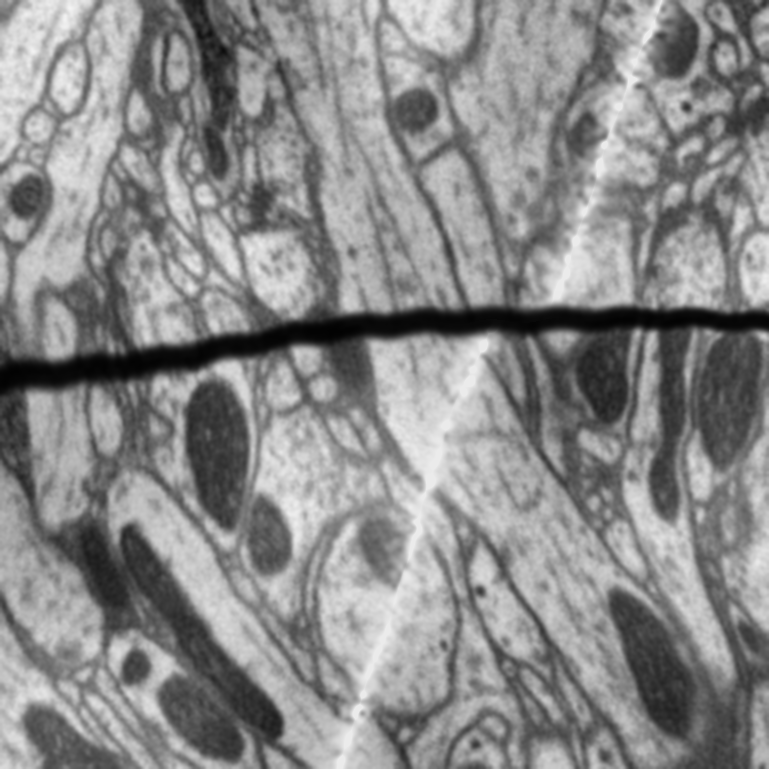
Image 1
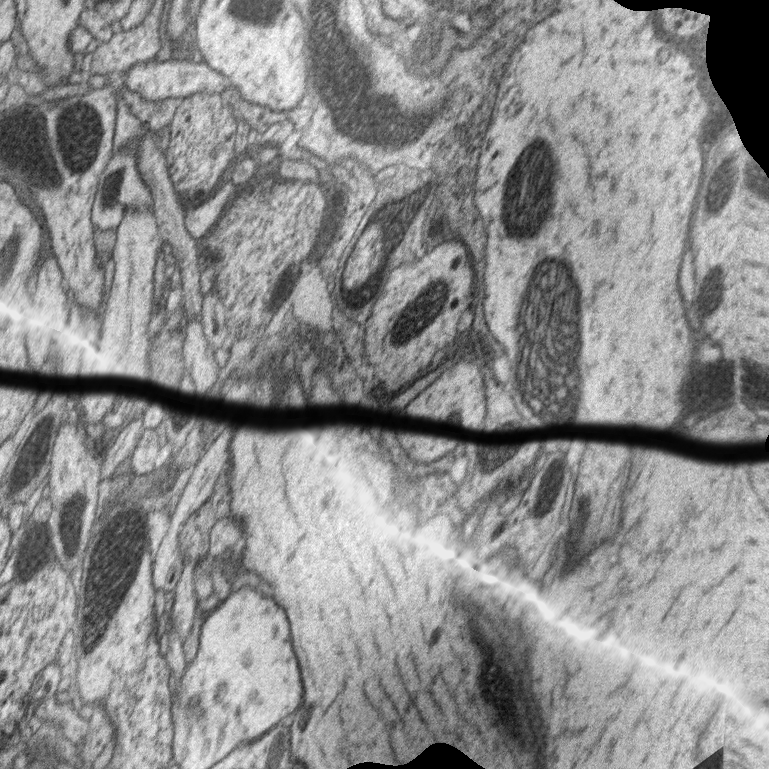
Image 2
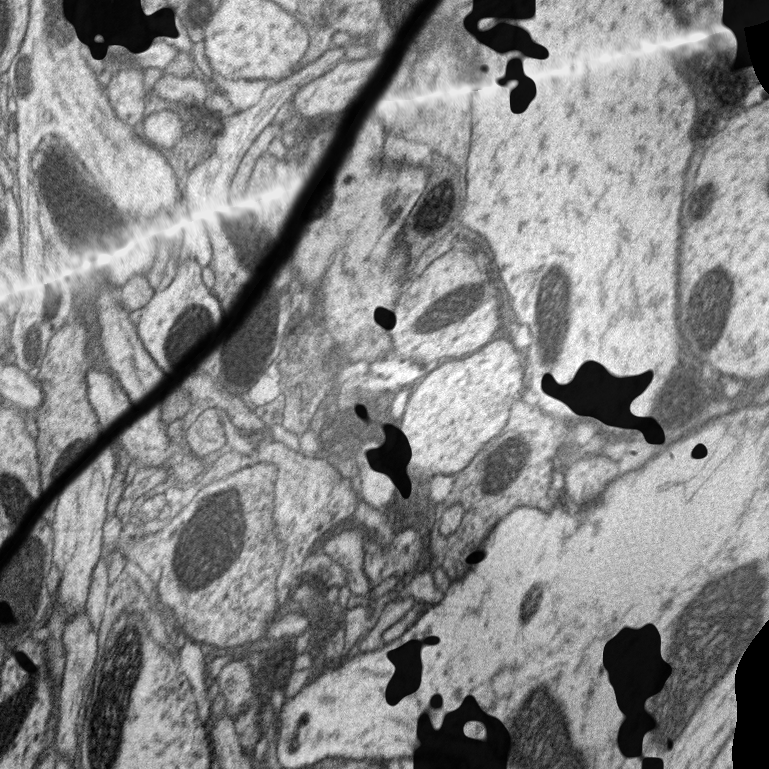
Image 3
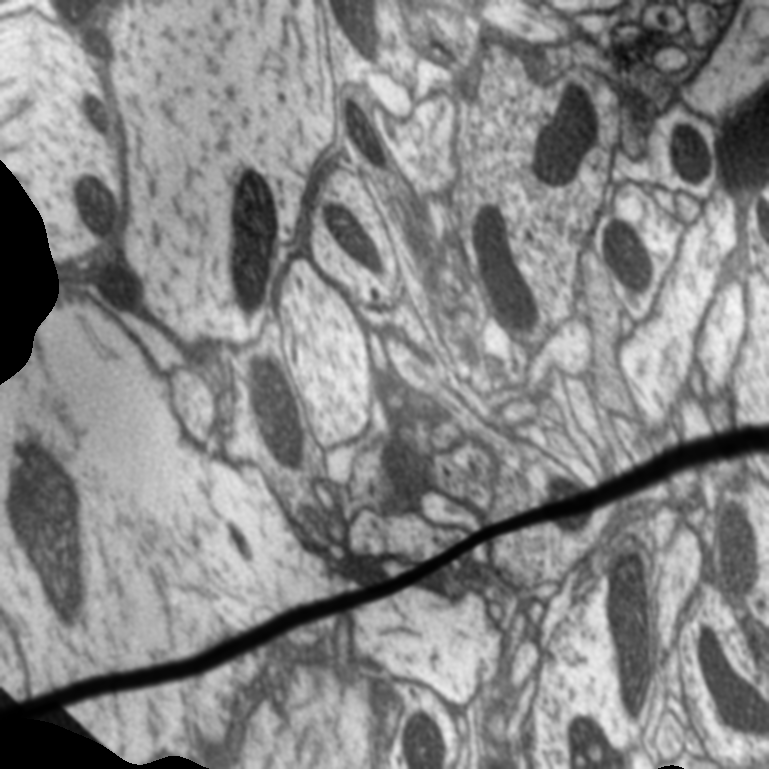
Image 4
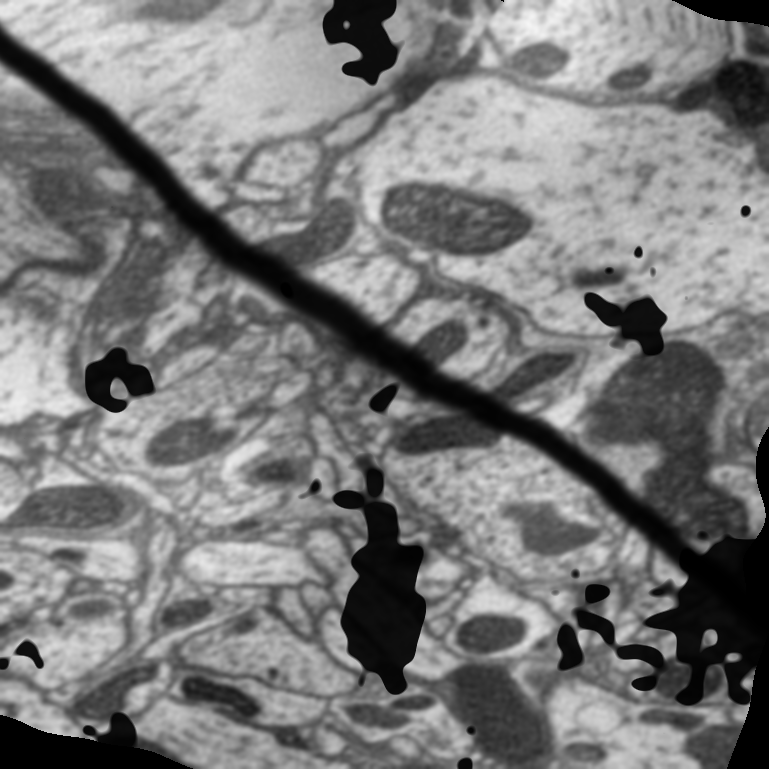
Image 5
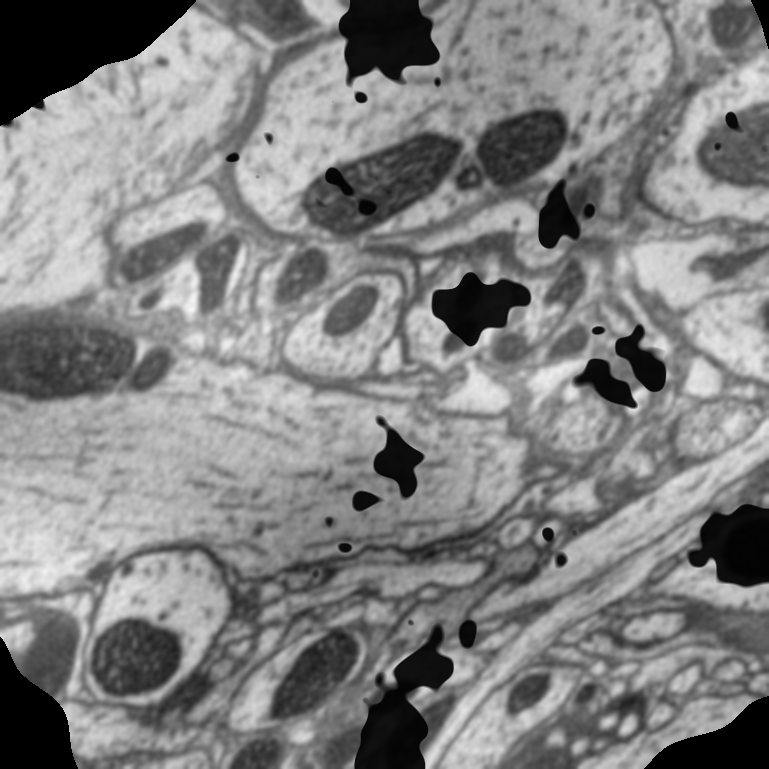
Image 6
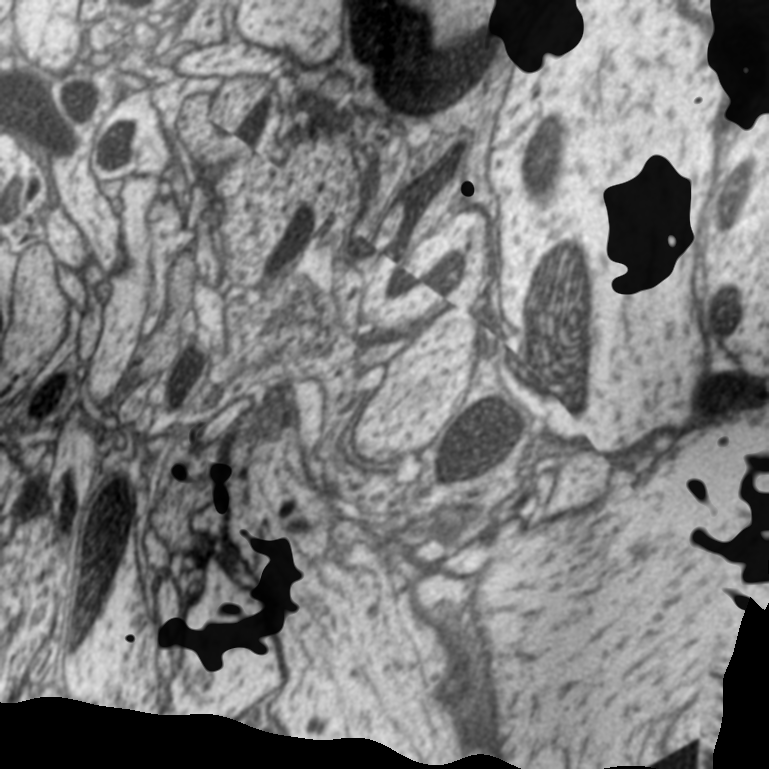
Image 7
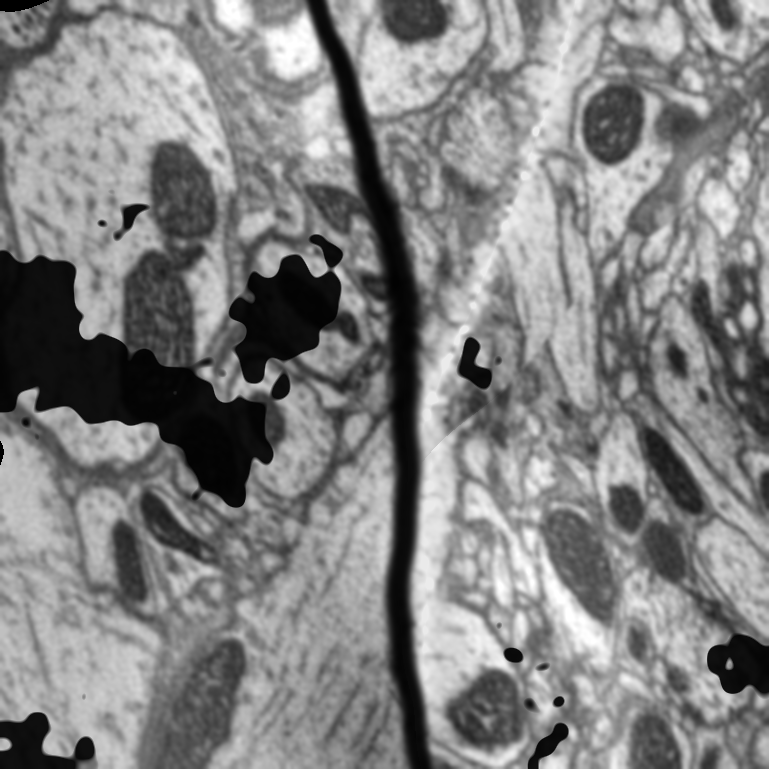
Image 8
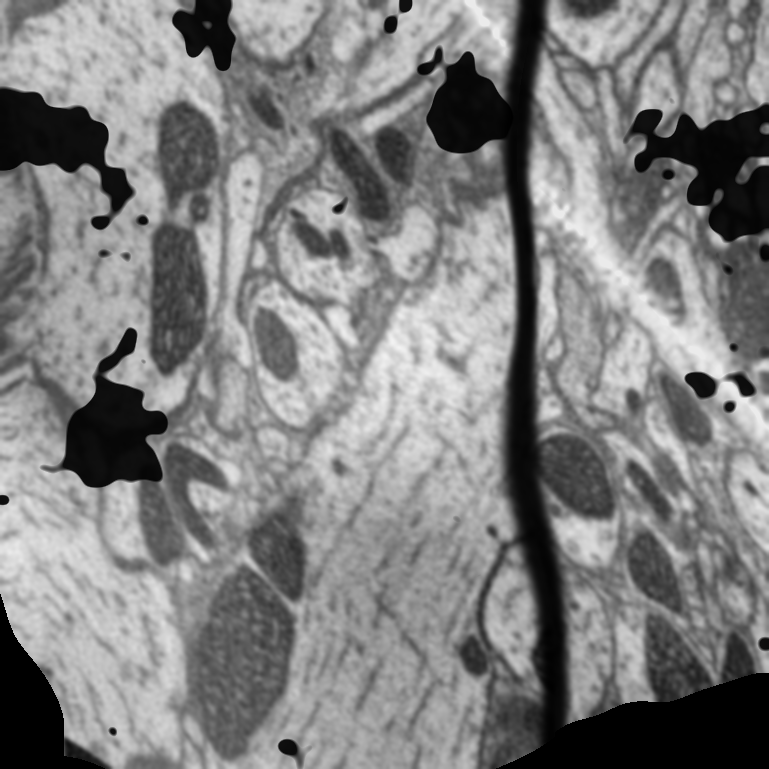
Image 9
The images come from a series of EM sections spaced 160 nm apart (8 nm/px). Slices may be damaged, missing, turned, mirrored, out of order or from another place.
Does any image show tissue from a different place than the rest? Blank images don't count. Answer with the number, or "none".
1

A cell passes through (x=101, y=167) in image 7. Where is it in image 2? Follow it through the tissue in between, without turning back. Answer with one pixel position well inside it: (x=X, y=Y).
(x=120, y=187)

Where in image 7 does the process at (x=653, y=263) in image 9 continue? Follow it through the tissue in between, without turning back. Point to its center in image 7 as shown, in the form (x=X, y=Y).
(x=40, y=309)

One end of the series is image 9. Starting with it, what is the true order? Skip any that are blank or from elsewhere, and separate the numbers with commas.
9, 6, 8, 2, 7, 5, 4, 3

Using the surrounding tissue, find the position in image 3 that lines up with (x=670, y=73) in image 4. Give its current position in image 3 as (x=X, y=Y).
(x=174, y=137)

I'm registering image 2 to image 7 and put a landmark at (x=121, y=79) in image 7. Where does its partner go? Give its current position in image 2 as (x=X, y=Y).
(x=110, y=120)

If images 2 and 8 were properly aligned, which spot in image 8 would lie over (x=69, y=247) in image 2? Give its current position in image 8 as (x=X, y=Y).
(x=618, y=240)

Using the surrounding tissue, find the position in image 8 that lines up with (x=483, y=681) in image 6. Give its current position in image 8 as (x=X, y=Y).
(x=639, y=393)

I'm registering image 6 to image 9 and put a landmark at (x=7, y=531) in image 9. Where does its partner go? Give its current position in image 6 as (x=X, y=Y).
(x=85, y=112)

